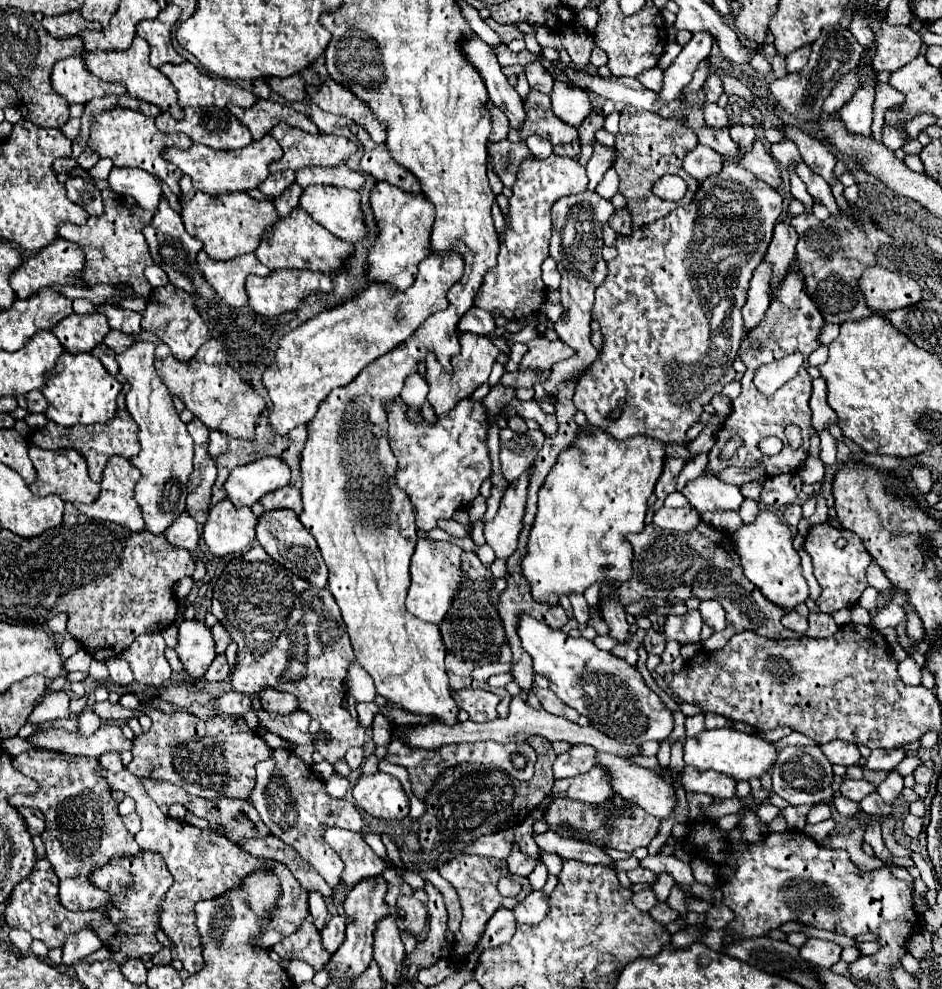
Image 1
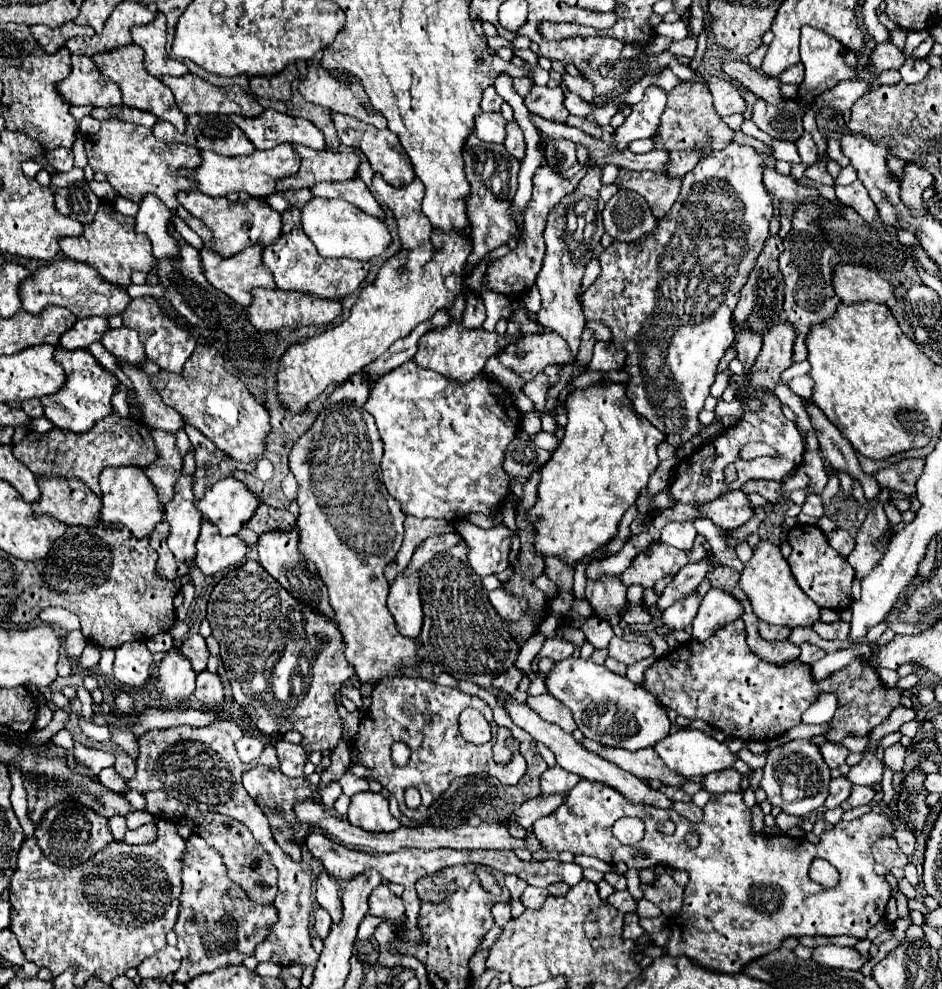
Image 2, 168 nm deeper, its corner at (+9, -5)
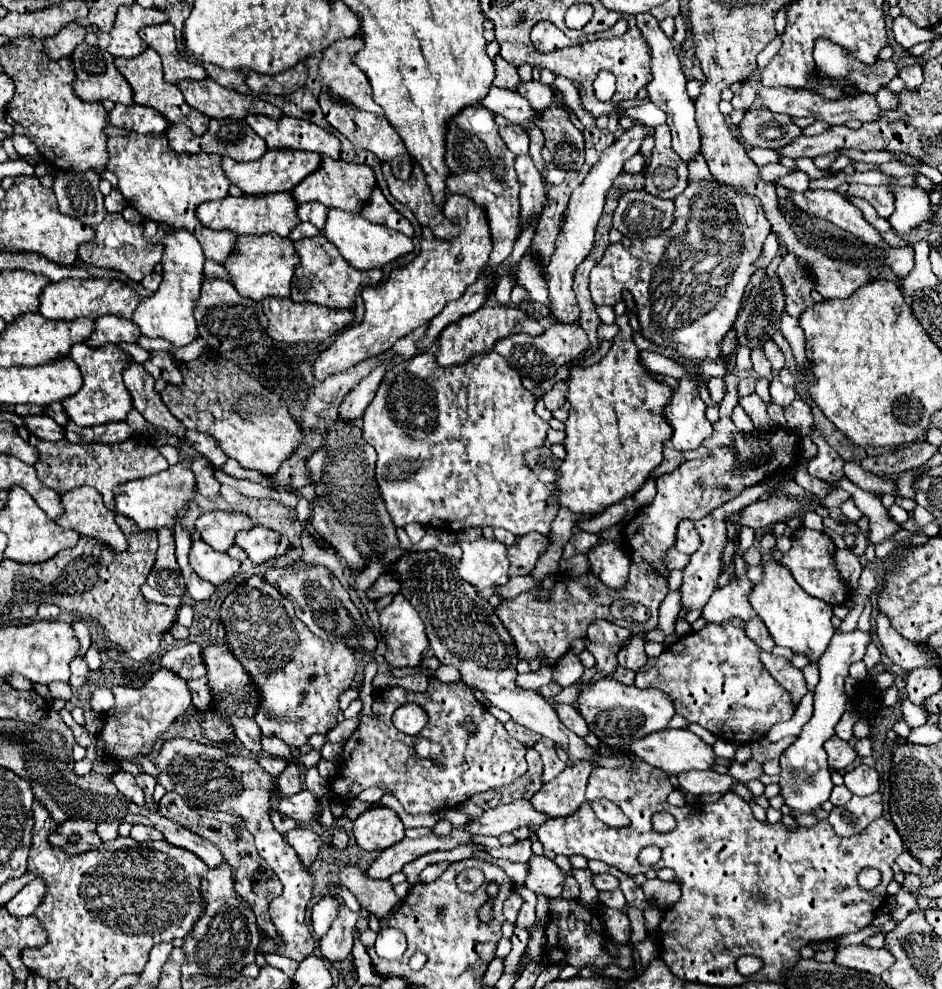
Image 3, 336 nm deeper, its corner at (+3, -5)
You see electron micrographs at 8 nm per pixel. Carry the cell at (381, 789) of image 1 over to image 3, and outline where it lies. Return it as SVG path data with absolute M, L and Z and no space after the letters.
M373 808L353 822L353 836L359 848L373 852L385 850L405 838L405 828L395 810Z

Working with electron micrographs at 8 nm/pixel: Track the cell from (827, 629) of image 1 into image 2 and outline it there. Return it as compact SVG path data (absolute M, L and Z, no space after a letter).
M805 642L805 644L801 644L801 662L805 662L805 664L813 664L813 662L817 662L819 658L823 658L825 656L825 650L823 648L819 648L819 646L813 646L813 644L809 644L809 642Z

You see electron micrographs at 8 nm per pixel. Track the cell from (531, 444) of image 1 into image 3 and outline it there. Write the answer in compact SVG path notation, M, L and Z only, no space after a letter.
M545 446L541 448L533 448L525 454L525 460L529 464L529 468L537 474L537 478L541 482L555 482L559 478L559 466L561 466L561 460L553 456L553 452Z

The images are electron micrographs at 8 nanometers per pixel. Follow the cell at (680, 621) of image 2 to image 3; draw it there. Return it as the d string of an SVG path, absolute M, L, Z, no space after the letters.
M705 516L701 520L695 520L695 530L701 536L701 546L697 548L697 552L691 554L691 562L685 568L685 576L683 576L683 584L681 584L681 594L683 594L683 608L695 610L695 608L703 608L709 600L709 596L713 594L713 590L717 588L717 578L721 574L723 568L723 548L727 544L727 528L723 520L715 520L713 516Z

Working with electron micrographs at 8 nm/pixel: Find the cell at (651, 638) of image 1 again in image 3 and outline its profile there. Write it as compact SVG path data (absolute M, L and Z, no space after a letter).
M635 634L635 636L631 636L627 648L619 650L619 666L637 672L639 668L643 668L645 662L647 662L647 656L645 656L643 634Z

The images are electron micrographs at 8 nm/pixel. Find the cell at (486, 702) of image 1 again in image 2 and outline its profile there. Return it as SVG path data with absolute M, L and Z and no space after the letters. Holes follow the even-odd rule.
M383 678L373 688L373 704L369 712L361 718L359 732L351 744L351 762L365 766L369 770L367 776L375 778L397 798L403 816L419 822L427 820L429 804L439 798L457 776L489 774L495 776L501 784L517 784L525 774L525 758L521 754L513 754L513 760L507 766L495 764L491 754L491 748L495 744L495 732L493 740L489 740L485 746L471 746L471 742L467 742L459 732L459 716L465 708L481 710L487 722L493 724L493 710L479 696L463 694L447 686L437 686L435 682L429 682L425 678ZM395 742L405 742L411 750L411 758L405 768L397 768L391 760L391 746ZM407 786L415 786L421 792L423 802L415 810L407 808L403 800L403 790Z

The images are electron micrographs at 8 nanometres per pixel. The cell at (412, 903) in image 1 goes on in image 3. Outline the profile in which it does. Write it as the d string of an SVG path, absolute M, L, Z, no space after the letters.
M357 864L343 866L339 870L339 882L359 900L361 908L379 920L385 920L401 902L389 880L373 880Z

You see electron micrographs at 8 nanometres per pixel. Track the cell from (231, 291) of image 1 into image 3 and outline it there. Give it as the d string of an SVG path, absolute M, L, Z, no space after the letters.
M263 234L263 236L239 236L237 248L229 256L225 266L233 278L233 286L237 288L237 292L251 300L261 302L263 298L269 298L269 296L275 296L275 298L289 296L289 284L297 264L299 264L299 256L289 238Z

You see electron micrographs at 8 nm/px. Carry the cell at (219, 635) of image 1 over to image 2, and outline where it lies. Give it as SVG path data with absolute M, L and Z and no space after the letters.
M195 634L187 640L181 642L181 652L191 660L193 664L193 670L195 672L201 672L207 668L207 660L209 660L209 648L207 648L207 642L201 634Z

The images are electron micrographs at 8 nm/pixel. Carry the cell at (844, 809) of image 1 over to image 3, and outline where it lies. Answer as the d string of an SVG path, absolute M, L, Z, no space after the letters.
M835 786L829 800L831 800L835 806L843 806L843 804L847 804L847 802L851 800L851 796L853 796L853 794L847 790L847 786Z

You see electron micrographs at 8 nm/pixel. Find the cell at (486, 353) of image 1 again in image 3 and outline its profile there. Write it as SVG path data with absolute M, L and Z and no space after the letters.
M485 304L483 308L479 308L477 312L469 314L469 316L463 316L461 320L449 324L441 336L439 336L439 348L435 352L437 356L437 362L441 366L451 366L451 364L463 364L467 362L469 358L477 356L477 354L483 354L483 352L489 352L491 346L503 338L503 336L511 336L511 334L517 334L517 332L527 332L531 336L539 336L543 334L543 326L539 324L539 320L535 320L531 314L523 312L521 308L517 306L501 306L501 304Z

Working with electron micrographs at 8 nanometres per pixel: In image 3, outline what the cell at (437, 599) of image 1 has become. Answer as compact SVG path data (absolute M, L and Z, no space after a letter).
M395 594L393 602L383 608L381 636L385 638L385 660L391 668L415 668L423 662L423 652L429 648L423 620L409 600Z

